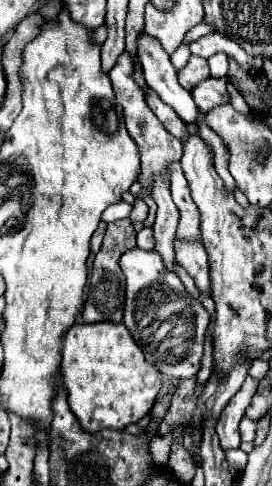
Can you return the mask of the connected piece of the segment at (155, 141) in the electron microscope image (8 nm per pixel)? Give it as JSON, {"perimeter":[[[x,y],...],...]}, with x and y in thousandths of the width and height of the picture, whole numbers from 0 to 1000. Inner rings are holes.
{"perimeter":[[[438,113],[423,138],[401,146],[408,171],[415,171],[415,187],[430,208],[452,216],[452,233],[460,233],[460,257],[467,270],[482,278],[482,286],[504,294],[511,319],[518,319],[518,348],[511,348],[511,377],[540,389],[540,397],[563,397],[563,368],[577,360],[607,360],[621,364],[621,335],[665,331],[673,319],[673,302],[658,286],[636,286],[636,278],[621,278],[621,270],[607,270],[599,253],[577,249],[577,241],[563,237],[563,228],[548,228],[548,216],[533,212],[533,195],[526,187],[504,179],[504,167],[489,163],[489,121],[474,121],[474,113]]]}

